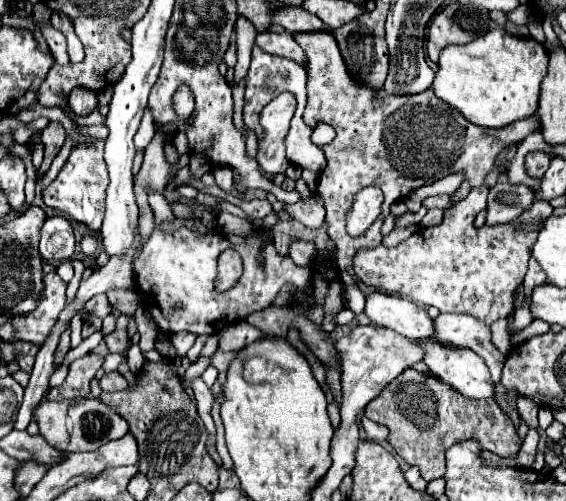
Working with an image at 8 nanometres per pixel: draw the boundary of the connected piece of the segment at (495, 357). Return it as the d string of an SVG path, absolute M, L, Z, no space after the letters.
M438 314L434 320L434 338L450 342L458 348L470 348L484 358L492 374L492 382L498 384L502 376L504 356L490 342L490 328L480 326L476 318L464 314Z

